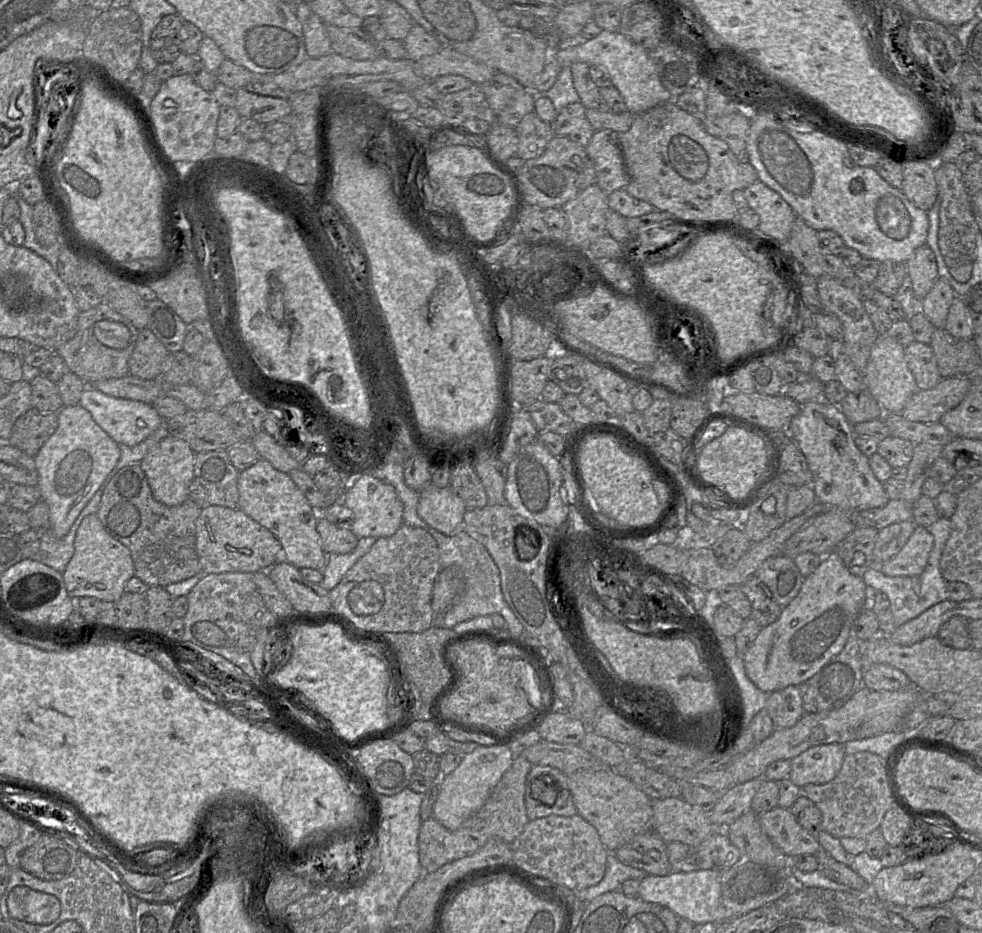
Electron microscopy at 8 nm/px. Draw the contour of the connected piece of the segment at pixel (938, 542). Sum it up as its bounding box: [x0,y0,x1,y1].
[861,517,951,627]

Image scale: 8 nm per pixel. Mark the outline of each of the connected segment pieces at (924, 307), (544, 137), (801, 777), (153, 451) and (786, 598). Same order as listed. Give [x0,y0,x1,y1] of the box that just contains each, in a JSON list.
[[919,277,957,328],[514,111,555,161],[789,743,846,786],[140,437,195,506],[755,555,805,607]]

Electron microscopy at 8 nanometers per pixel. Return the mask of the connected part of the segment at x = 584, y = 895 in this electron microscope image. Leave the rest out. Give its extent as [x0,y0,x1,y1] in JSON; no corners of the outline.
[578,852,647,902]

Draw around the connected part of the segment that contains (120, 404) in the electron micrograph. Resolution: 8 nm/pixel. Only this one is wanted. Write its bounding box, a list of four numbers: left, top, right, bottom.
[79,386,161,445]

